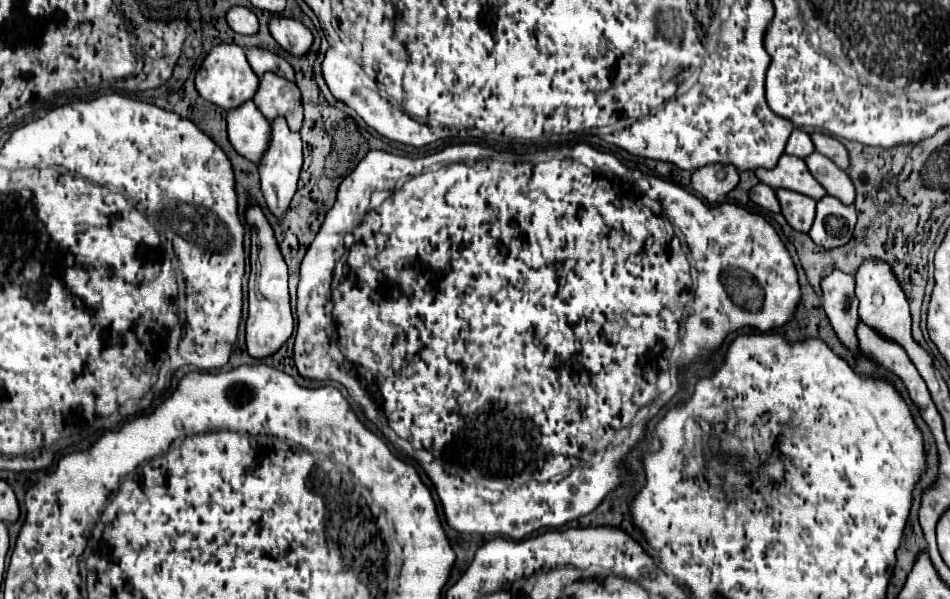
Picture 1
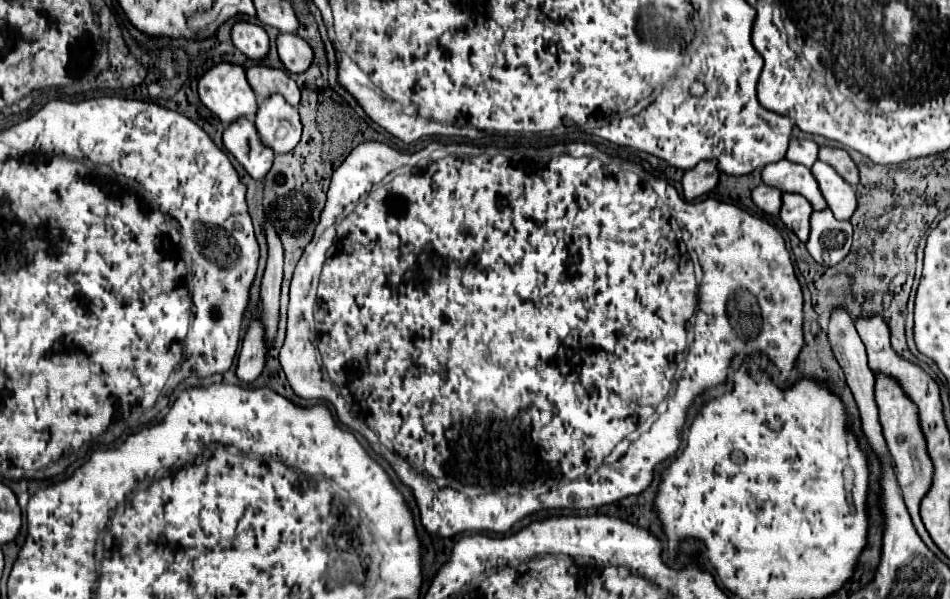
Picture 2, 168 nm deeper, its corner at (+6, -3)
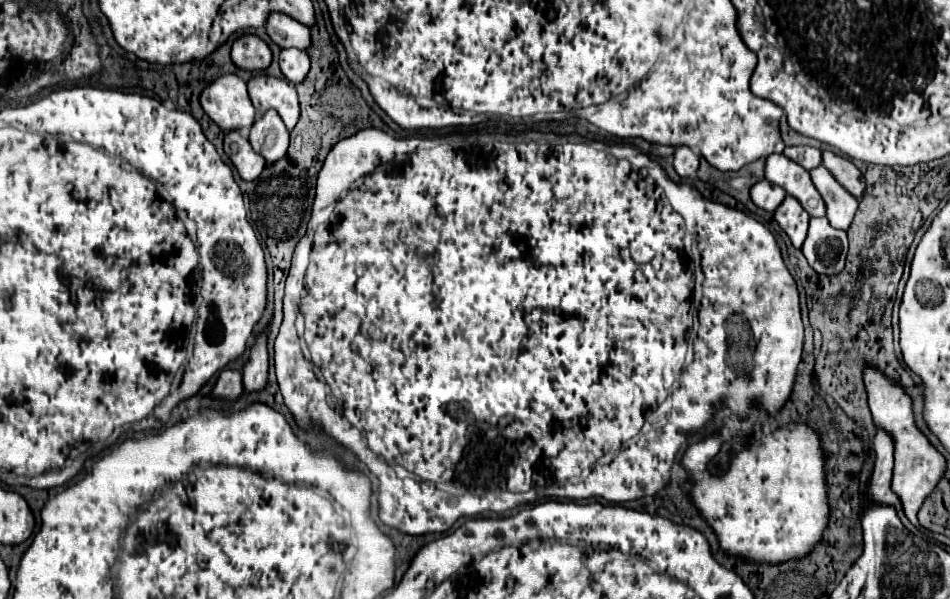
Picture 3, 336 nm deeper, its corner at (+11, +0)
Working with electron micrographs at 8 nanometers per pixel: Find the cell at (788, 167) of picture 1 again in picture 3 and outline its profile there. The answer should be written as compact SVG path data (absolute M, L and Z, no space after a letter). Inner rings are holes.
M770 155L766 161L766 179L780 185L788 195L796 197L810 217L824 217L826 205L814 187L810 173L784 155Z

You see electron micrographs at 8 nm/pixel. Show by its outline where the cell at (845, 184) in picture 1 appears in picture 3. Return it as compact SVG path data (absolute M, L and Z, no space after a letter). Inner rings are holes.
M820 165L818 169L812 169L810 171L812 175L812 181L816 185L816 189L820 191L822 199L826 201L826 207L828 207L828 221L834 229L842 229L842 231L848 231L852 219L854 219L854 213L858 209L858 199L854 195L850 195L834 177L832 173Z

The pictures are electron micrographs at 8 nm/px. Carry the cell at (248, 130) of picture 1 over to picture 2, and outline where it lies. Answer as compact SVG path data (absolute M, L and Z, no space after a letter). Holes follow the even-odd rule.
M239 118L227 126L223 132L223 144L249 172L249 176L253 176L255 180L265 178L275 154L271 152L271 148L261 144L259 132L249 118Z

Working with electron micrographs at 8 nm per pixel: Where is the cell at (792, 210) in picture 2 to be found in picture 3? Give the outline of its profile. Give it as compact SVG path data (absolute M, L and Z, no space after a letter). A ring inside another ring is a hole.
M786 195L786 199L774 211L774 219L780 225L780 229L790 237L792 245L800 249L806 239L808 221L810 221L810 215L802 209L802 205L794 197Z

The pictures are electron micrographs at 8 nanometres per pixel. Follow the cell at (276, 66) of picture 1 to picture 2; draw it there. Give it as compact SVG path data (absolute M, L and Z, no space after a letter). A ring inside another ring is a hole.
M249 66L247 80L259 100L277 92L277 94L285 96L285 100L289 104L293 104L293 106L299 104L299 88L285 70L269 68L269 66Z

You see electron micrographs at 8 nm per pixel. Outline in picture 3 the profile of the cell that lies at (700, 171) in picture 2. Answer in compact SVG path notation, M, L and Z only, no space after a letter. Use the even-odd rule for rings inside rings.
M684 145L674 149L674 169L680 177L694 177L698 165L700 165L700 157L692 149L686 149Z

